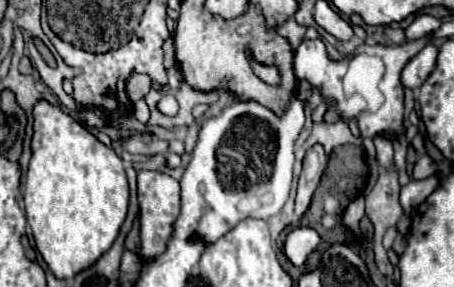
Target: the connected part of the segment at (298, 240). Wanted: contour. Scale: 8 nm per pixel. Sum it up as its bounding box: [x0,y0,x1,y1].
[284,228,320,266]

